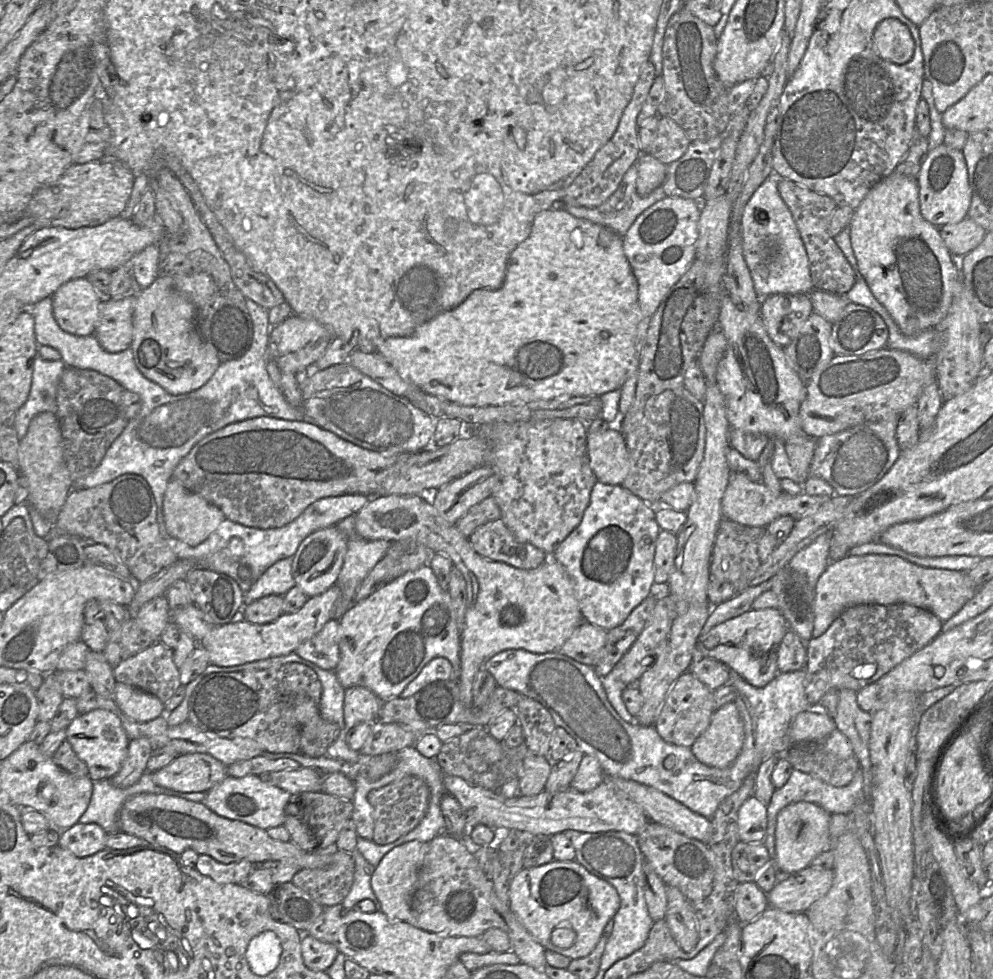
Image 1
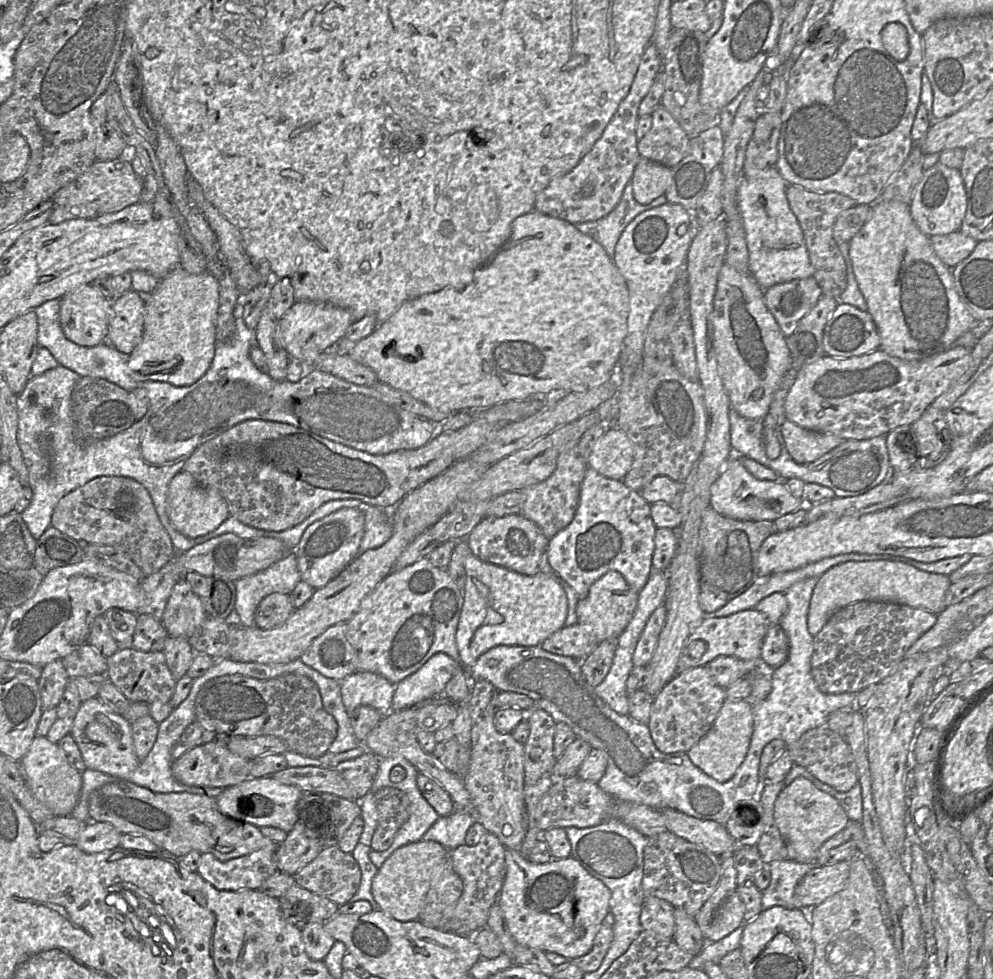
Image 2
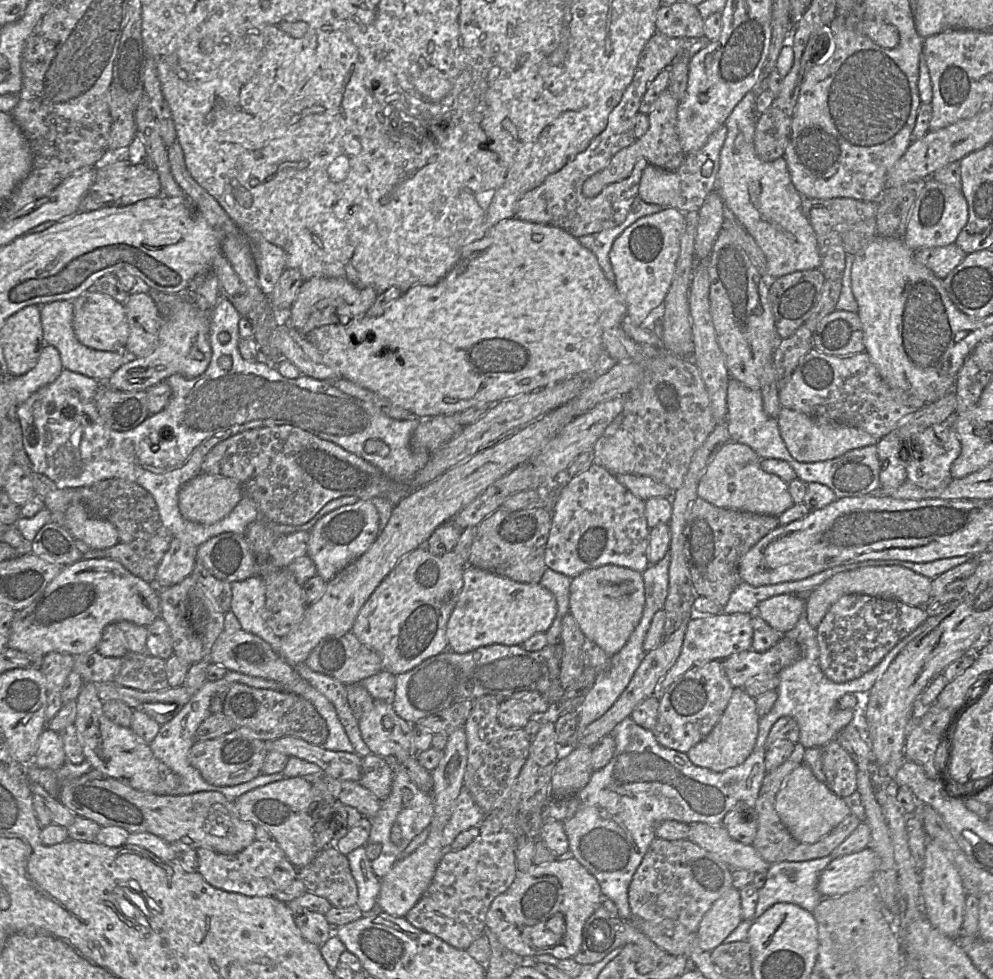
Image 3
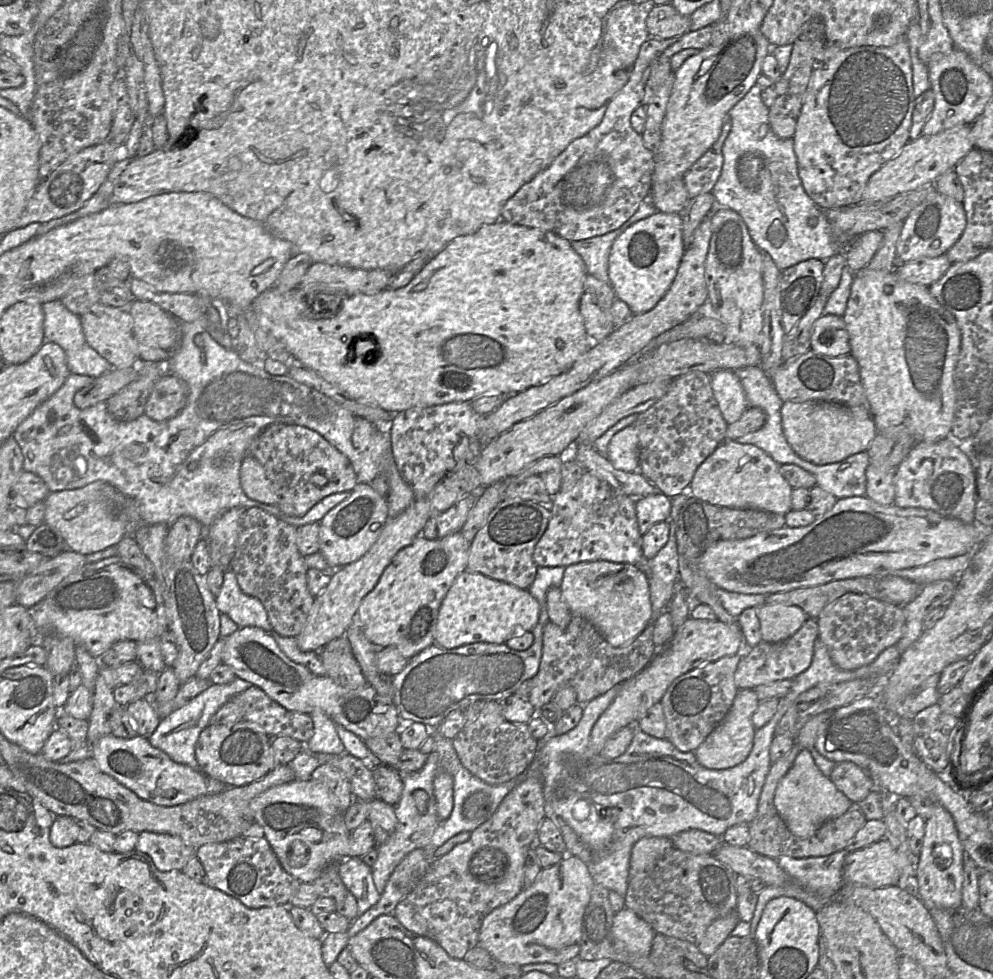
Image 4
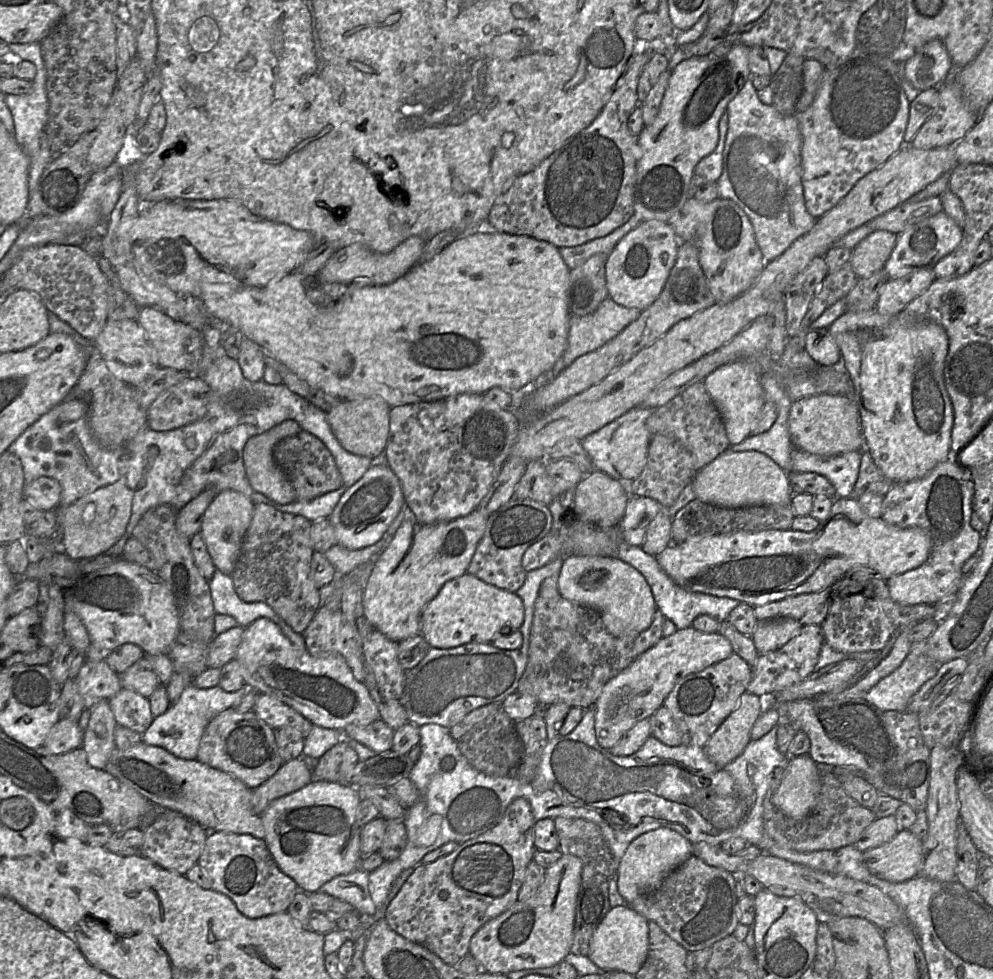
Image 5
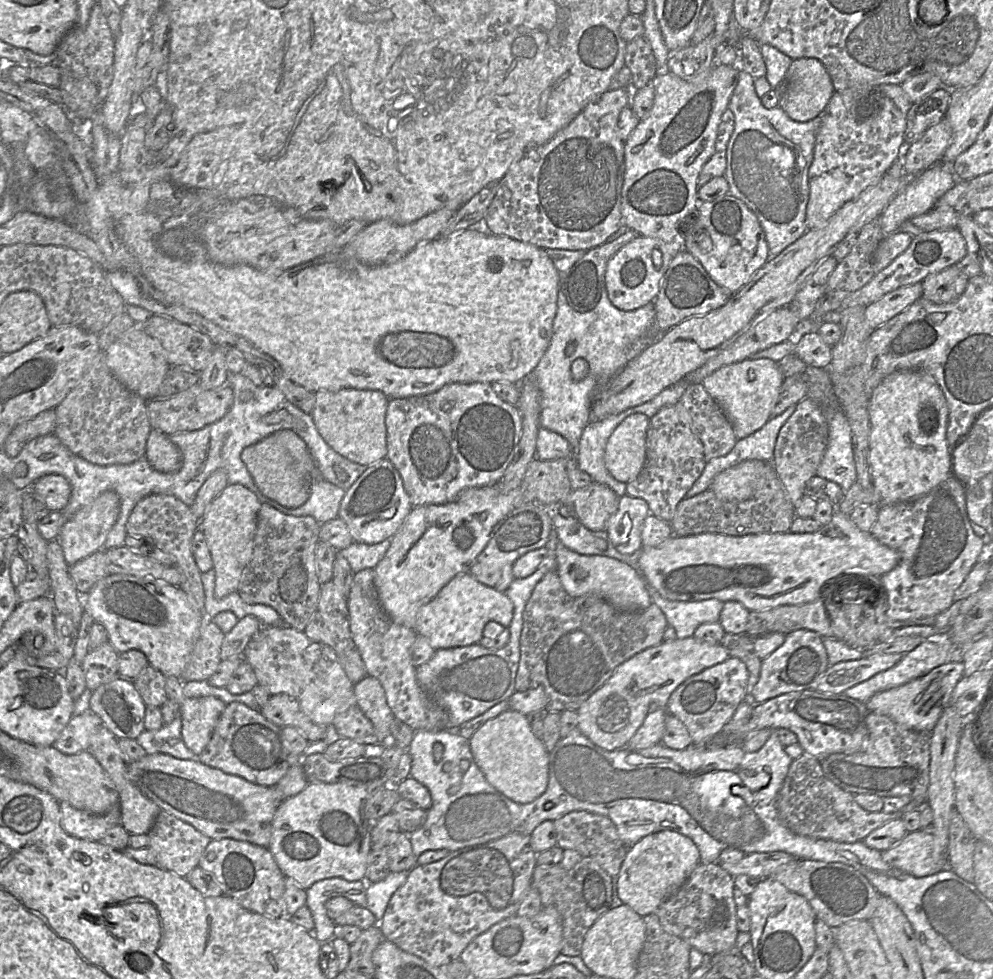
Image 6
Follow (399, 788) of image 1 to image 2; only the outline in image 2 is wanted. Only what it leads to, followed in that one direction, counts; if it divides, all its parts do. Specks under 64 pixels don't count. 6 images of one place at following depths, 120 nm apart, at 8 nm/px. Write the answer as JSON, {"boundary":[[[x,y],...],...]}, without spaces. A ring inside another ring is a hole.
{"boundary":[[[385,787],[375,793],[378,825],[373,834],[370,849],[387,850],[400,827],[409,818],[409,799],[405,792]]]}

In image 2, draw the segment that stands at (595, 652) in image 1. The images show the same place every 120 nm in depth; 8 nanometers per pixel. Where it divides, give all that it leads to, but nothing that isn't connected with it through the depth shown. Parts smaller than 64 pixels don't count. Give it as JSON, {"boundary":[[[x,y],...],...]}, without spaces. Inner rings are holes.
{"boundary":[[[575,623],[553,633],[540,644],[540,647],[553,654],[582,661],[594,651],[598,644],[589,628]]]}

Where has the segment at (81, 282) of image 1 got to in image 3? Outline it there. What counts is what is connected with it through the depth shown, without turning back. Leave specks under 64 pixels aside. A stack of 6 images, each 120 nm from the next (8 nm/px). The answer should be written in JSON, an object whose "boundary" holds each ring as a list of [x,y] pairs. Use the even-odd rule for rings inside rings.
{"boundary":[[[89,289],[72,301],[73,329],[81,344],[100,351],[124,351],[129,326],[125,306],[109,295]]]}

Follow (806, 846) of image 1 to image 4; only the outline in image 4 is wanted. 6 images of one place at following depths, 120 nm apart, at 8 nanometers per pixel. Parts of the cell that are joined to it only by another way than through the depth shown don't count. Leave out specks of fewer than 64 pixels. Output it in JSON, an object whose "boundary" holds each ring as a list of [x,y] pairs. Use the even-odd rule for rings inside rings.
{"boundary":[[[801,749],[793,765],[779,781],[774,794],[774,806],[792,834],[809,838],[827,820],[844,814],[852,801],[837,789],[832,780],[817,767],[810,749]]]}

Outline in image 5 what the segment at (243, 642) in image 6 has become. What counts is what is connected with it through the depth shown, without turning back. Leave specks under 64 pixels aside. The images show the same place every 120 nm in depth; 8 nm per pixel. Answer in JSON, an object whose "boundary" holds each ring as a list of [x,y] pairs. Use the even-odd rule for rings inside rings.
{"boundary":[[[234,627],[215,635],[208,648],[207,667],[222,668],[235,659],[246,627]]]}

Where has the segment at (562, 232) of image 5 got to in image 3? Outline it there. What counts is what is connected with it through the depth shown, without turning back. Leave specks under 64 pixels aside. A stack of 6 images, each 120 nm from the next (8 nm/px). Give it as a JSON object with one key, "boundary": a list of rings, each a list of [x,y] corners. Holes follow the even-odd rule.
{"boundary":[[[659,32],[648,40],[640,54],[632,81],[625,89],[620,102],[610,112],[605,128],[591,140],[583,152],[570,158],[540,186],[522,196],[516,207],[517,219],[559,227],[575,238],[614,228],[626,219],[633,201],[638,196],[643,171],[649,165],[644,157],[638,158],[627,178],[609,184],[595,197],[585,197],[582,186],[590,176],[605,169],[617,152],[636,141],[634,120],[648,86],[663,69],[670,66],[680,52],[685,51],[689,41],[694,40],[668,37]]]}

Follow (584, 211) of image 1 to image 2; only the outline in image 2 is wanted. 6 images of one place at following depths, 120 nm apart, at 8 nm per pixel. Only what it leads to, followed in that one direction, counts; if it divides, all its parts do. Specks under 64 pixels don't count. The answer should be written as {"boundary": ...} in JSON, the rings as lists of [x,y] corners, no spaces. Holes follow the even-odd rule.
{"boundary":[[[629,182],[619,203],[608,215],[596,221],[574,225],[580,232],[602,245],[607,255],[613,260],[617,241],[627,225],[640,213],[666,203],[668,200],[665,195],[656,198],[649,204],[638,203],[633,195],[632,183]]]}

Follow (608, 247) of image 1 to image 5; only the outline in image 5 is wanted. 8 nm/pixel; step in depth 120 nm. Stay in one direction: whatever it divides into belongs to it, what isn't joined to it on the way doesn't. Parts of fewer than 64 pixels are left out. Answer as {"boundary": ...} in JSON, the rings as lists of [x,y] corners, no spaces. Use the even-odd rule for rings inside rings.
{"boundary":[[[498,231],[477,232],[460,235],[433,258],[416,263],[405,275],[386,285],[321,284],[316,278],[317,275],[307,277],[294,270],[263,287],[240,288],[227,294],[206,293],[198,298],[211,318],[217,318],[234,327],[240,336],[257,343],[264,352],[277,358],[312,387],[341,399],[380,397],[392,408],[431,402],[462,393],[484,394],[494,387],[500,387],[515,395],[528,389],[536,379],[556,365],[567,347],[571,316],[568,307],[569,275],[570,269],[561,257],[559,249],[550,243],[529,236]]]}

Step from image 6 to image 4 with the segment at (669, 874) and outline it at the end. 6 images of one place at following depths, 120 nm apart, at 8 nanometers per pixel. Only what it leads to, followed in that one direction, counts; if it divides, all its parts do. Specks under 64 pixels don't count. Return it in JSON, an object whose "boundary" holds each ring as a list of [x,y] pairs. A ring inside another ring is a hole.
{"boundary":[[[643,837],[633,846],[630,856],[629,880],[650,869],[668,850],[673,848],[669,837]]]}

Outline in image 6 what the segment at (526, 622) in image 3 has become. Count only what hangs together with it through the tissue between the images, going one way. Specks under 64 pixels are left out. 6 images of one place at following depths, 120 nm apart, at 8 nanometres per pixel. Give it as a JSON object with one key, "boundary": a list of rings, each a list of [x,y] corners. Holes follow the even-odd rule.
{"boundary":[[[470,573],[453,577],[438,593],[423,605],[416,616],[414,631],[424,636],[436,650],[478,644],[484,637],[487,623],[495,621],[508,628],[514,606],[505,593],[477,581]]]}

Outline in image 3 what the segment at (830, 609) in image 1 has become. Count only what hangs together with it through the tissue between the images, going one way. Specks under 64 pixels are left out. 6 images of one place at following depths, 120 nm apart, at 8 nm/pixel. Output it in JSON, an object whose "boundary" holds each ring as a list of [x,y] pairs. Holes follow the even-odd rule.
{"boundary":[[[877,566],[841,572],[815,588],[806,600],[809,625],[817,629],[829,608],[844,595],[867,595],[891,599],[913,607],[923,607],[931,599],[932,580],[901,566]]]}

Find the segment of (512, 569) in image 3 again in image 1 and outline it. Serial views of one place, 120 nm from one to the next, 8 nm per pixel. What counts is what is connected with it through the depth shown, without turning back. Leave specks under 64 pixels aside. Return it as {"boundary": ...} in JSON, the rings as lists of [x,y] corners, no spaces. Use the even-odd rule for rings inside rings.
{"boundary":[[[500,518],[478,527],[468,540],[482,557],[518,569],[535,569],[550,560],[545,552],[534,545],[519,542]]]}

